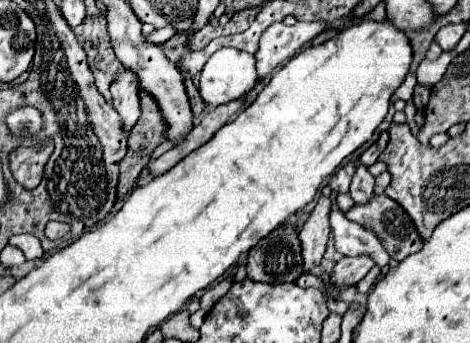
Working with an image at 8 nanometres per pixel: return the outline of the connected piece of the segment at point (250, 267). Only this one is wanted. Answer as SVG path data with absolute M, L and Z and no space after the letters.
M291 223L271 231L251 255L247 255L247 277L267 283L291 283L303 273L301 245L297 229Z

